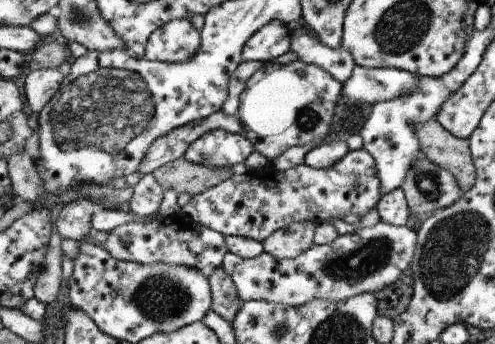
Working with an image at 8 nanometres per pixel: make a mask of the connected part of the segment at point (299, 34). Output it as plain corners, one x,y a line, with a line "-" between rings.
303,21
293,26
291,50
295,50
304,62
321,66
343,83
351,79
357,65
353,54
347,48
341,46
333,49
325,45

